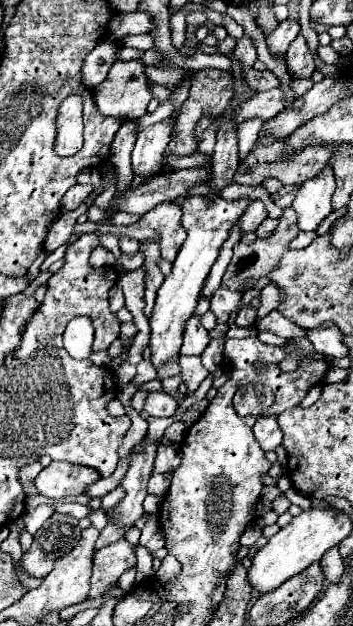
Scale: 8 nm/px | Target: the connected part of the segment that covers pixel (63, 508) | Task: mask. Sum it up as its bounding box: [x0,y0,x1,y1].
[57,503,91,519]

